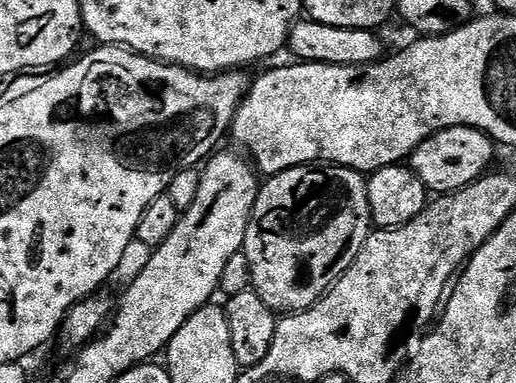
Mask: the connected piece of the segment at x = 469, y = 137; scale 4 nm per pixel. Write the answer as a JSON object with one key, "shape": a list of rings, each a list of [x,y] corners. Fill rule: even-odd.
{"shape":[[[454,125],[437,131],[421,142],[410,155],[409,167],[432,194],[455,193],[478,181],[494,166],[491,164],[495,161],[495,149],[497,150],[496,142],[481,130]]]}

